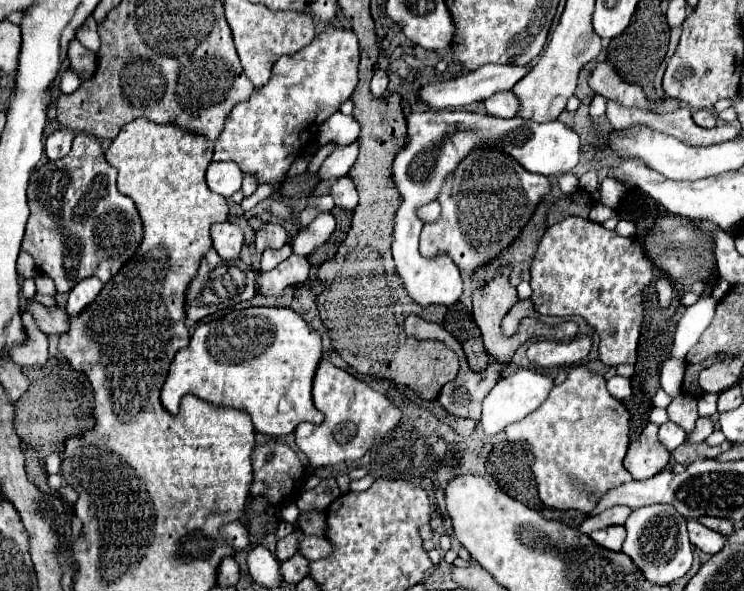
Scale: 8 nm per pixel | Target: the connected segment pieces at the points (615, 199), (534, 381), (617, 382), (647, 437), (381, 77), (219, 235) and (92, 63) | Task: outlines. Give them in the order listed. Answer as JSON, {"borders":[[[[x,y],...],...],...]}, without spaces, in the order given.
{"borders":[[[[605,177],[605,179],[601,181],[599,193],[601,193],[601,201],[603,201],[603,205],[615,209],[615,207],[619,205],[621,197],[625,195],[625,187],[623,187],[623,183],[617,181],[615,177]]],[[[517,369],[511,373],[503,373],[483,401],[483,417],[479,421],[479,427],[487,437],[503,431],[509,423],[515,423],[523,419],[527,413],[531,413],[533,409],[537,409],[553,387],[555,387],[555,379],[539,369]]],[[[613,375],[609,381],[607,381],[607,389],[613,397],[617,397],[619,401],[627,401],[631,397],[631,381],[627,377],[621,377],[621,375]]],[[[647,423],[641,437],[629,445],[629,451],[623,459],[625,469],[633,475],[633,479],[643,481],[657,475],[669,463],[671,453],[657,439],[657,425]]],[[[377,69],[375,75],[373,75],[373,79],[371,79],[371,93],[373,93],[375,97],[381,97],[381,95],[385,93],[385,89],[387,89],[387,83],[389,83],[387,71]]],[[[215,223],[211,227],[211,237],[213,237],[213,247],[219,253],[221,259],[237,259],[239,251],[243,247],[243,231],[235,223]]],[[[77,39],[73,43],[69,43],[69,63],[73,67],[75,73],[81,75],[81,79],[89,79],[95,69],[97,69],[97,55],[91,53],[89,49],[85,49]]]]}

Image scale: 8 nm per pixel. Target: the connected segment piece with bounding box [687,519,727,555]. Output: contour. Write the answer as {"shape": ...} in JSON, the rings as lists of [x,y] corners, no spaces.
{"shape":[[[687,519],[687,527],[689,527],[689,539],[691,543],[701,549],[703,553],[715,555],[717,551],[723,549],[727,537],[721,533],[715,533],[711,529],[707,529],[705,525],[701,525],[697,519]]]}

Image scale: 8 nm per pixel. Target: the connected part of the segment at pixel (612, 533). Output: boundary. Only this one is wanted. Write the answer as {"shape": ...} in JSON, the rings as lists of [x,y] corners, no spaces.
{"shape":[[[605,527],[605,529],[599,529],[599,531],[595,531],[593,535],[591,535],[591,539],[597,543],[597,545],[601,545],[601,547],[605,547],[605,549],[609,549],[609,551],[621,551],[621,545],[623,545],[623,541],[625,541],[625,527]]]}

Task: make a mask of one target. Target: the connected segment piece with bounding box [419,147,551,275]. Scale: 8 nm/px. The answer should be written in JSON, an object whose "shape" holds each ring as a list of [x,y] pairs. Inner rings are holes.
{"shape":[[[495,147],[473,149],[473,153],[469,153],[467,157],[463,157],[463,161],[459,161],[457,169],[449,175],[449,181],[445,181],[441,193],[437,195],[437,201],[441,203],[441,215],[437,221],[427,223],[423,227],[419,251],[423,257],[447,255],[453,259],[459,271],[473,275],[477,269],[485,267],[489,261],[499,257],[519,237],[523,227],[533,217],[537,205],[549,193],[551,193],[551,181],[545,175],[529,173],[517,161],[513,161],[513,157],[509,157],[507,153],[501,153],[501,149],[495,149]]]}

